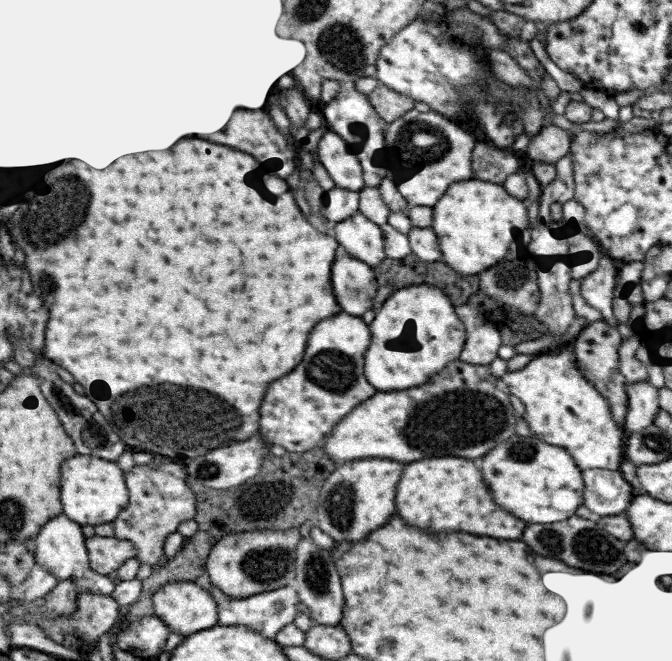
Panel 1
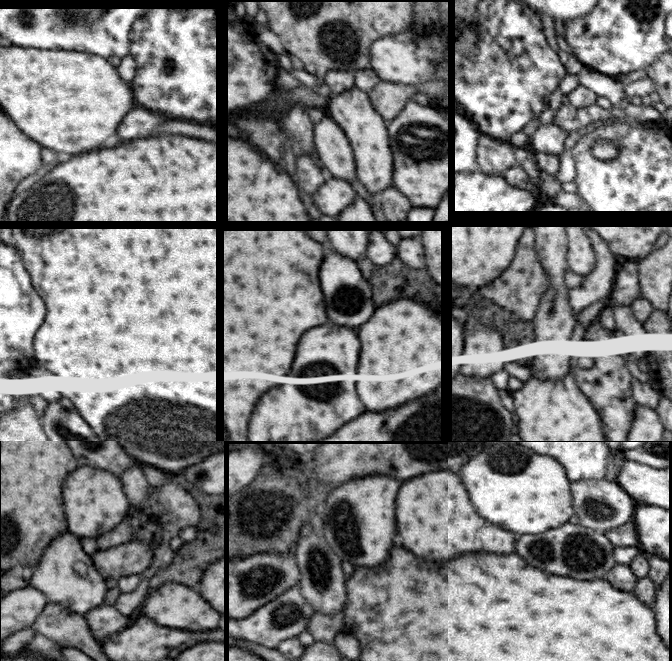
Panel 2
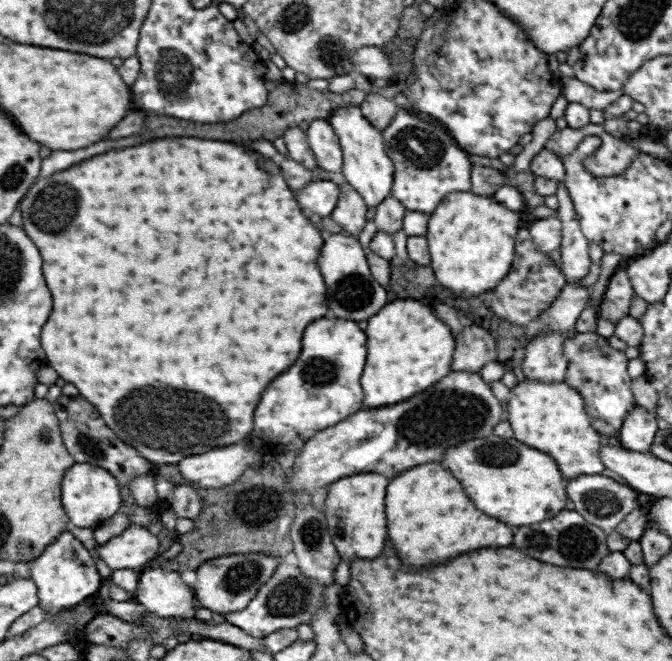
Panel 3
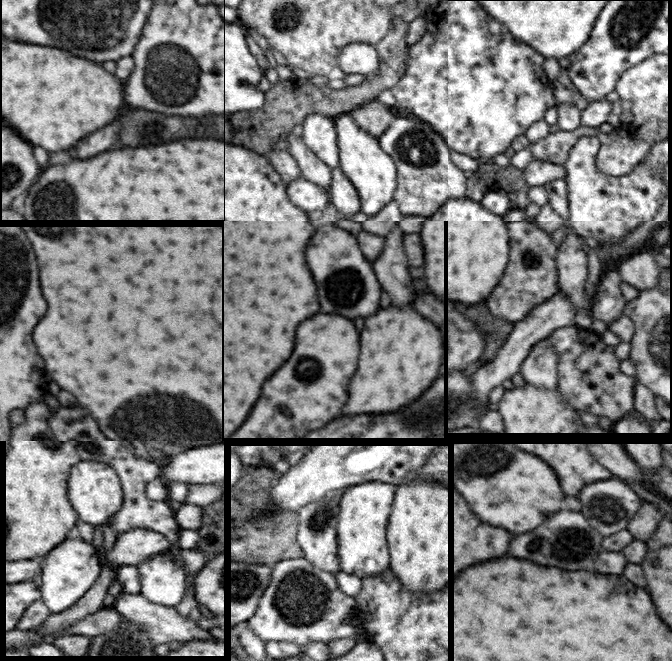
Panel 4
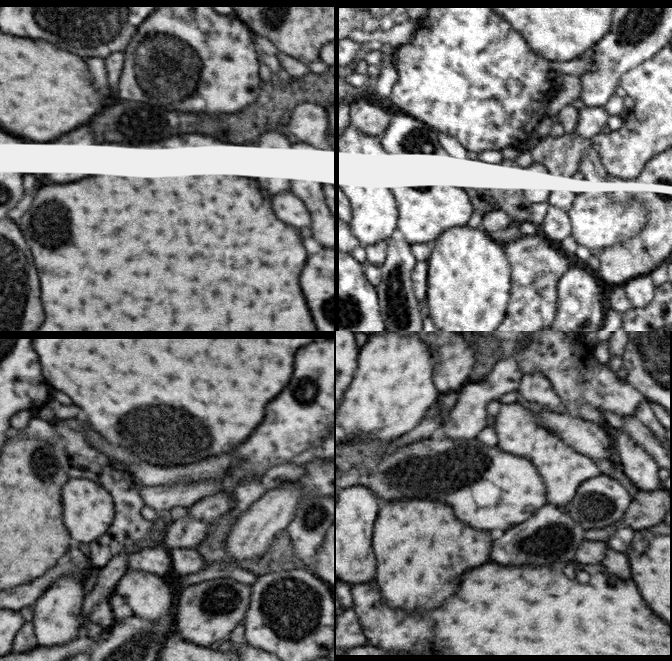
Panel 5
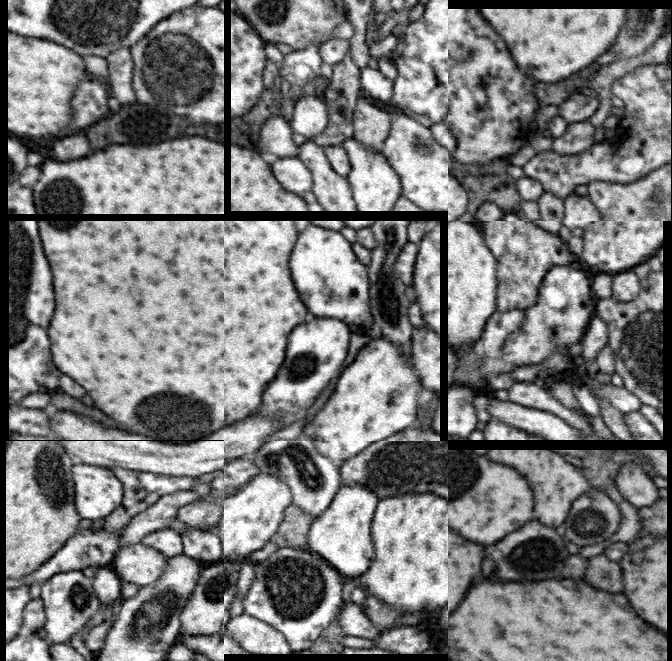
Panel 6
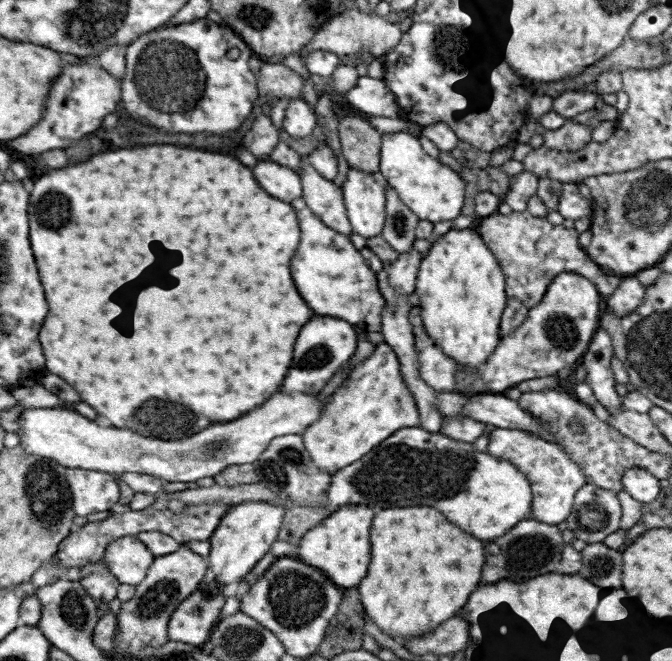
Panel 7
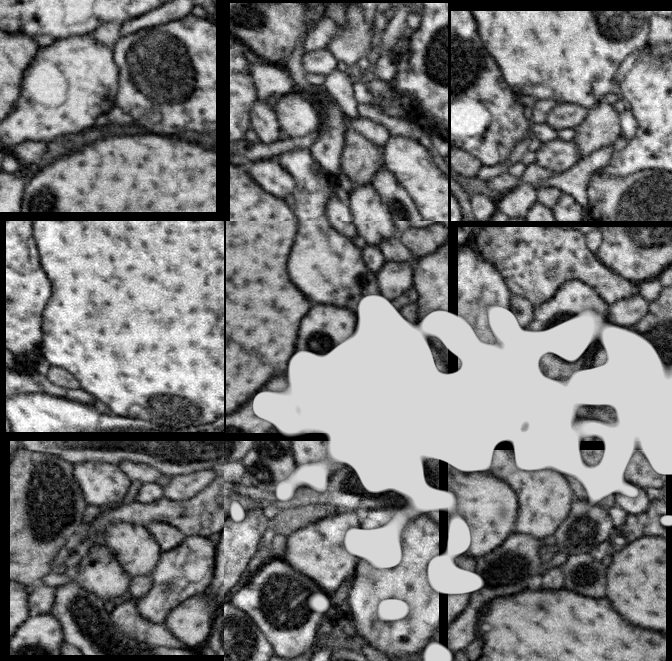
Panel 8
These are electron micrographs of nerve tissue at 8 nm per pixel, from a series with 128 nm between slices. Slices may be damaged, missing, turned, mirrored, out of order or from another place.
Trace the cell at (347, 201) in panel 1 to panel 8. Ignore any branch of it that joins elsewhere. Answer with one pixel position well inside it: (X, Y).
(269, 175)

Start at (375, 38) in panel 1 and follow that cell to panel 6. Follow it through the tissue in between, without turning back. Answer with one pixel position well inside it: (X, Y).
(296, 5)

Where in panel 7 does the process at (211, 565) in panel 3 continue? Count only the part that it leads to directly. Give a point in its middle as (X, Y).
(192, 623)

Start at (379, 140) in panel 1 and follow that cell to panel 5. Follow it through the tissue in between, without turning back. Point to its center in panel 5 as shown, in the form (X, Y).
(374, 210)

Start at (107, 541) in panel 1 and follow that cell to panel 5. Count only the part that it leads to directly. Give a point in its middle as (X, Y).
(155, 560)

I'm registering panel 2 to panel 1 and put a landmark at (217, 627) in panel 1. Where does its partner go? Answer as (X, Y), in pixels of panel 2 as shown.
(219, 635)

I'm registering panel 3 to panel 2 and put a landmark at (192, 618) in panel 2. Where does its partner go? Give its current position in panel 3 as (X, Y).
(190, 610)

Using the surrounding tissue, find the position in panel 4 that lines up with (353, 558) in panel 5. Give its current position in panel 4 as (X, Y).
(363, 558)

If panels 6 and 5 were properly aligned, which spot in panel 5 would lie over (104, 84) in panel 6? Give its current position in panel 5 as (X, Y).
(94, 83)

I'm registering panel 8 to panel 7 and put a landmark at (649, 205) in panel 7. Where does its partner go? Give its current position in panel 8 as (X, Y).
(652, 215)

